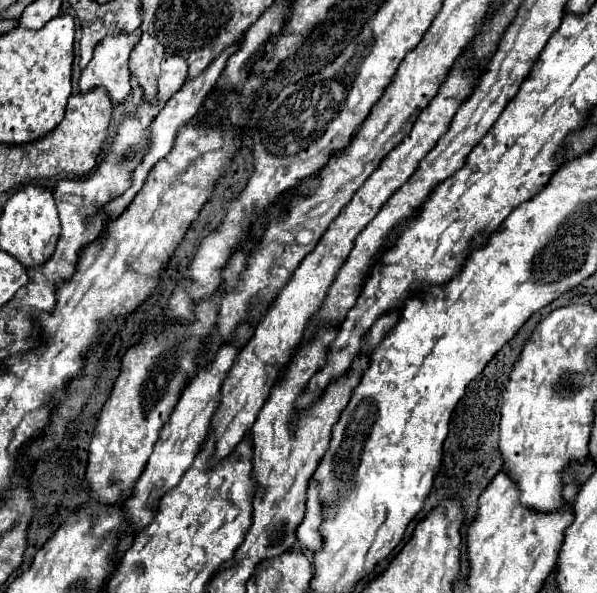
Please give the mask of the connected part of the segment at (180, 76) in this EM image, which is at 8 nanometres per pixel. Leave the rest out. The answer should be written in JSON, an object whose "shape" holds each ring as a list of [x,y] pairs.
{"shape":[[[166,56],[162,60],[162,66],[164,66],[164,72],[160,76],[160,82],[162,82],[162,90],[164,90],[164,100],[168,98],[168,94],[174,94],[180,86],[182,86],[182,80],[186,80],[186,70],[188,70],[188,64],[184,58],[178,58],[178,56]]]}

